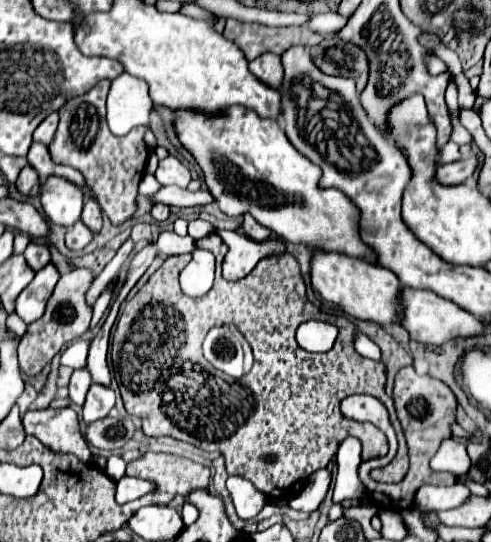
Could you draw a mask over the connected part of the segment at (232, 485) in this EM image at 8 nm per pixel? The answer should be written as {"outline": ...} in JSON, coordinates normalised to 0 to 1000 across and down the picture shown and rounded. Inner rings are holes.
{"outline":[[[468,876],[460,889],[460,899],[468,906],[468,917],[473,917],[485,952],[499,961],[509,959],[509,954],[517,954],[542,932],[542,924],[546,924],[542,913],[530,910],[497,880]]]}

